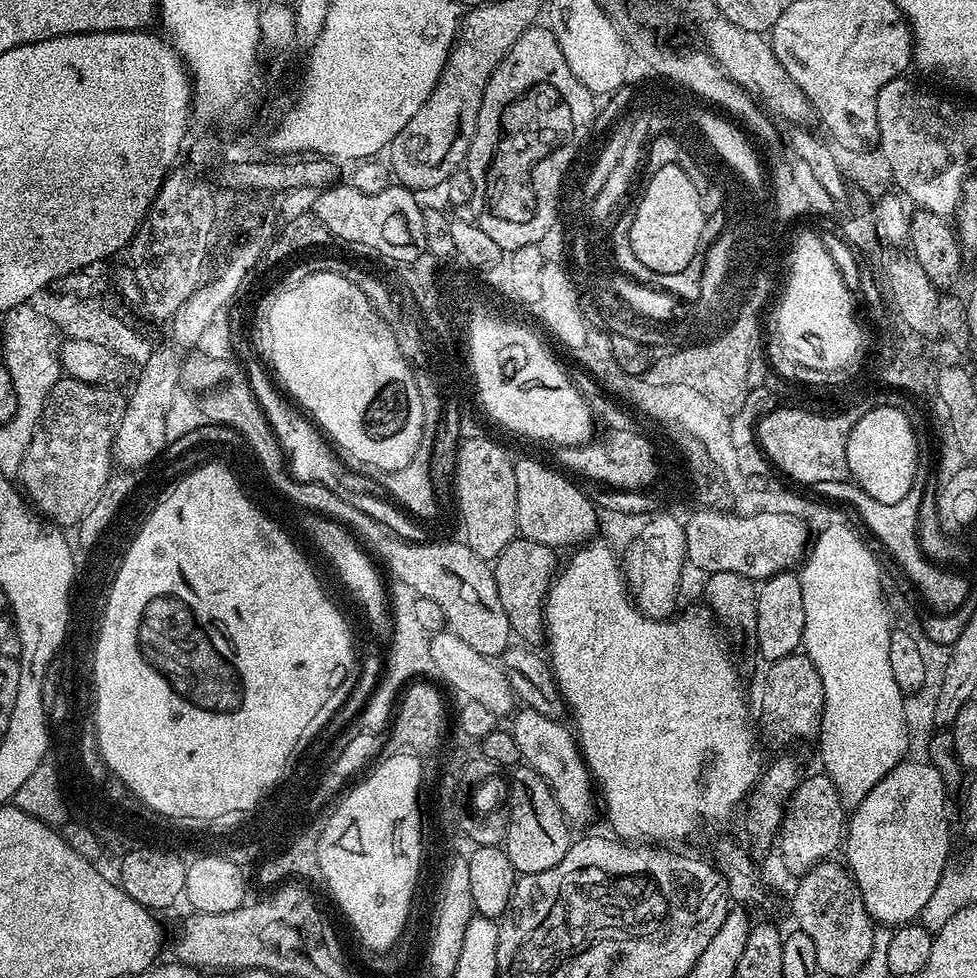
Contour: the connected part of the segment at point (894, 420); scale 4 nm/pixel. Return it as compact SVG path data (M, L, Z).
M882 406L870 410L850 430L846 442L846 462L851 479L878 502L899 502L914 486L918 446L910 421L902 410Z

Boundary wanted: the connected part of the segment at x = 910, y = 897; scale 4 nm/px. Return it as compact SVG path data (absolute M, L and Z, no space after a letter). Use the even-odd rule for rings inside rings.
M908 758L898 766L894 766L894 770L890 770L890 774L886 774L886 778L882 778L882 782L878 782L878 786L874 786L874 790L870 790L870 794L860 804L855 805L855 808L851 811L846 822L846 831L843 834L842 853L844 852L844 857L842 857L842 860L848 871L851 872L853 882L856 883L862 894L862 902L866 906L868 915L872 917L877 925L901 926L913 923L926 906L926 902L930 902L930 894L934 894L944 869L949 867L948 851L952 848L952 832L948 829L948 808L944 805L944 792L946 792L946 785L942 782L942 774L938 774L938 770L931 762L924 763Z

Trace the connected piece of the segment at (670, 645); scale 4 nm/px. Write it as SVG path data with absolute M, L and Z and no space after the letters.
M589 542L583 546L577 547L571 553L572 557L568 561L563 561L562 567L557 571L552 584L548 588L548 597L544 599L544 634L546 637L546 645L548 644L547 659L550 661L550 667L553 678L556 680L556 685L560 689L560 696L563 703L566 705L567 711L572 711L571 723L574 725L574 735L576 743L580 746L580 754L584 758L584 765L588 768L588 773L591 774L595 787L598 789L598 796L604 799L604 812L608 815L608 824L611 835L619 838L624 842L639 842L644 846L672 846L675 840L684 840L687 836L692 836L700 828L700 820L728 820L732 816L732 811L739 809L745 803L746 797L755 789L761 775L762 763L760 764L760 756L756 753L756 732L752 729L752 720L748 717L748 700L744 697L744 684L740 681L740 672L736 669L736 664L732 661L732 652L728 649L728 640L725 629L721 627L715 616L712 615L711 608L705 606L703 603L696 604L693 608L688 608L684 613L681 611L675 618L667 620L652 620L651 617L644 615L633 601L629 593L629 588L625 583L625 575L622 571L621 561L618 556L609 556L607 549L600 548L593 542Z

